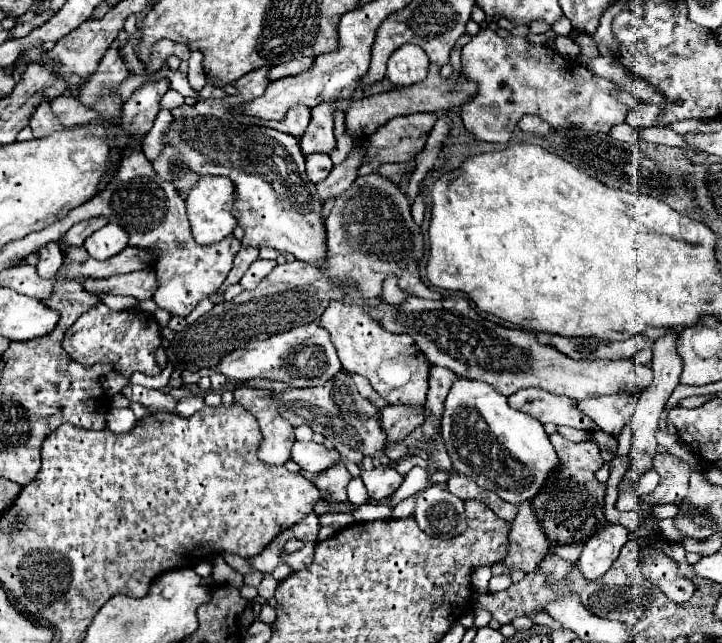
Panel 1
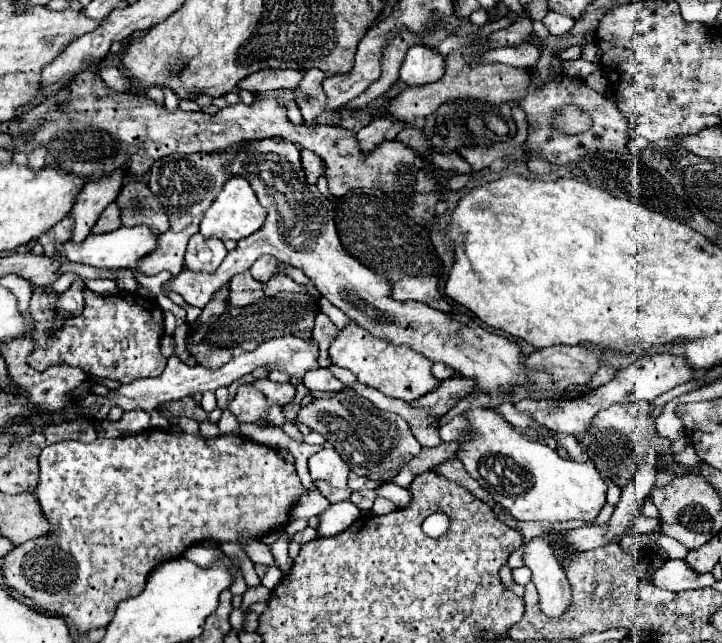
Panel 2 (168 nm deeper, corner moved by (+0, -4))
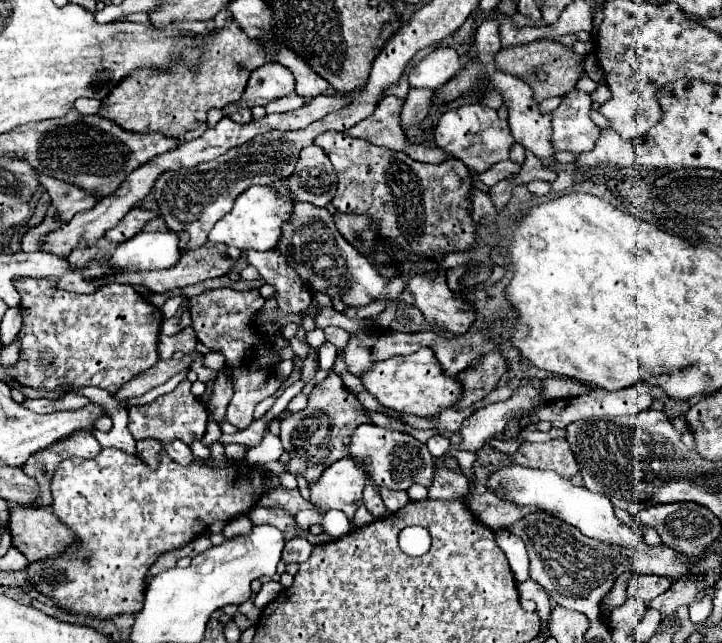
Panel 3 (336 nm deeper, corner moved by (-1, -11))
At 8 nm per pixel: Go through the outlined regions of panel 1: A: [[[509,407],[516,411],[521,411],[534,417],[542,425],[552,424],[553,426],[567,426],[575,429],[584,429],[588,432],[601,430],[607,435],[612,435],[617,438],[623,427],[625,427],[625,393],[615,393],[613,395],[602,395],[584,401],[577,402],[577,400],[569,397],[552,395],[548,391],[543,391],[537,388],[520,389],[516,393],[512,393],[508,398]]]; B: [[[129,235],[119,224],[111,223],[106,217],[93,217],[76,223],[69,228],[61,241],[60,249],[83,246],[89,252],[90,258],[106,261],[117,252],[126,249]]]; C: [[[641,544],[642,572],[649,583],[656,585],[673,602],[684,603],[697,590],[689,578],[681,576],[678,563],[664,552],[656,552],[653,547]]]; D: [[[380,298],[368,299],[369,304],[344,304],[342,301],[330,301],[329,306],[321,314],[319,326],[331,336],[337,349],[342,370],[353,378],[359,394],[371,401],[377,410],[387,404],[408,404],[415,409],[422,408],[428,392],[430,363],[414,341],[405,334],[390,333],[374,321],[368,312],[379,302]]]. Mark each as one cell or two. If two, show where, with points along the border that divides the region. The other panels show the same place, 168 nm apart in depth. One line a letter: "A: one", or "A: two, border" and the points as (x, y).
A: two, border (578, 402), (577, 407), (591, 419), (598, 429)
B: two, border (109, 223), (95, 230), (82, 245)
C: one
D: two, border (348, 373), (364, 376), (370, 386), (387, 403)

